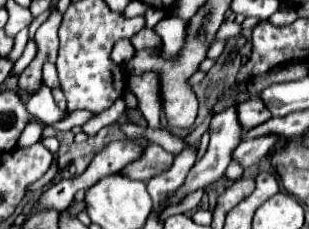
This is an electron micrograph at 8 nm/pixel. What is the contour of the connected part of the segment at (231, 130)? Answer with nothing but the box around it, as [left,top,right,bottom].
[171,107,241,203]

